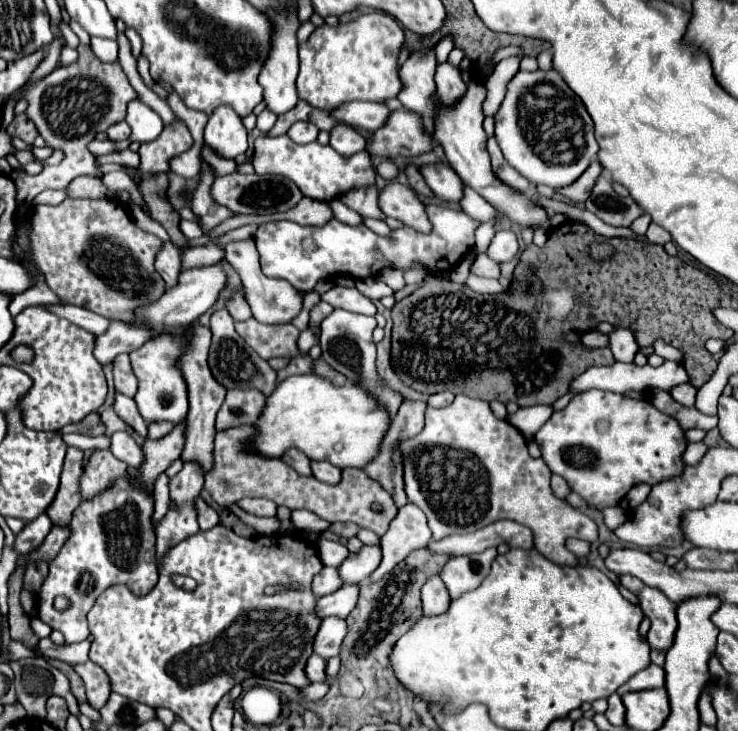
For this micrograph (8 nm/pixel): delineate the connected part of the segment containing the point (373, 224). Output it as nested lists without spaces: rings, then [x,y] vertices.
[[[363,217],[363,225],[367,225],[369,229],[373,229],[379,235],[389,235],[389,227],[383,219],[371,219],[371,217]]]

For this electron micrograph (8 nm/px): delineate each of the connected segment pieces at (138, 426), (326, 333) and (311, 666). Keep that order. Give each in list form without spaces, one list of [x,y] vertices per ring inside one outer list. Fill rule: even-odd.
[[[117,393],[117,395],[115,395],[115,411],[117,411],[117,415],[119,415],[129,427],[133,427],[133,431],[135,431],[137,435],[147,437],[147,423],[145,423],[145,419],[139,415],[137,405],[135,405],[135,401],[133,401],[131,397]]]
[[[335,309],[329,317],[321,321],[321,357],[339,373],[343,373],[351,383],[361,385],[371,395],[375,395],[393,417],[399,409],[399,393],[387,387],[375,373],[375,341],[373,341],[373,329],[377,327],[375,317],[351,313],[345,309]],[[361,379],[361,381],[359,381]]]
[[[313,653],[313,655],[309,657],[309,663],[307,663],[307,675],[309,675],[309,679],[311,679],[313,683],[325,681],[325,679],[327,679],[325,667],[327,667],[327,661],[325,661],[323,657],[319,657],[319,655]]]

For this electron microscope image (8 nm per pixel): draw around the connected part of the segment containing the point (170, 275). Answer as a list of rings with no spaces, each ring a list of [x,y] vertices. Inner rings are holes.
[[[171,241],[163,243],[163,249],[159,251],[155,261],[155,269],[165,279],[167,287],[175,287],[175,281],[179,279],[181,273],[181,253]]]

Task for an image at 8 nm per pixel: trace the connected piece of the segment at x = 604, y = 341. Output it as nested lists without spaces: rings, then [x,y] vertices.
[[[589,331],[589,333],[581,335],[581,343],[589,345],[589,347],[607,347],[609,339],[607,339],[607,335],[603,335],[599,331]]]

